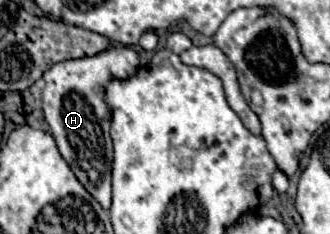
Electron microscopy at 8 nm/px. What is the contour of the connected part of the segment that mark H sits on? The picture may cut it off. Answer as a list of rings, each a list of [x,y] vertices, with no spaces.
[[[113,46],[97,56],[65,60],[43,74],[43,112],[61,156],[83,184],[83,188],[105,208],[111,206],[111,162],[113,146],[109,136],[111,112],[105,106],[105,86],[111,78],[129,78],[139,68],[139,54],[131,46]]]

